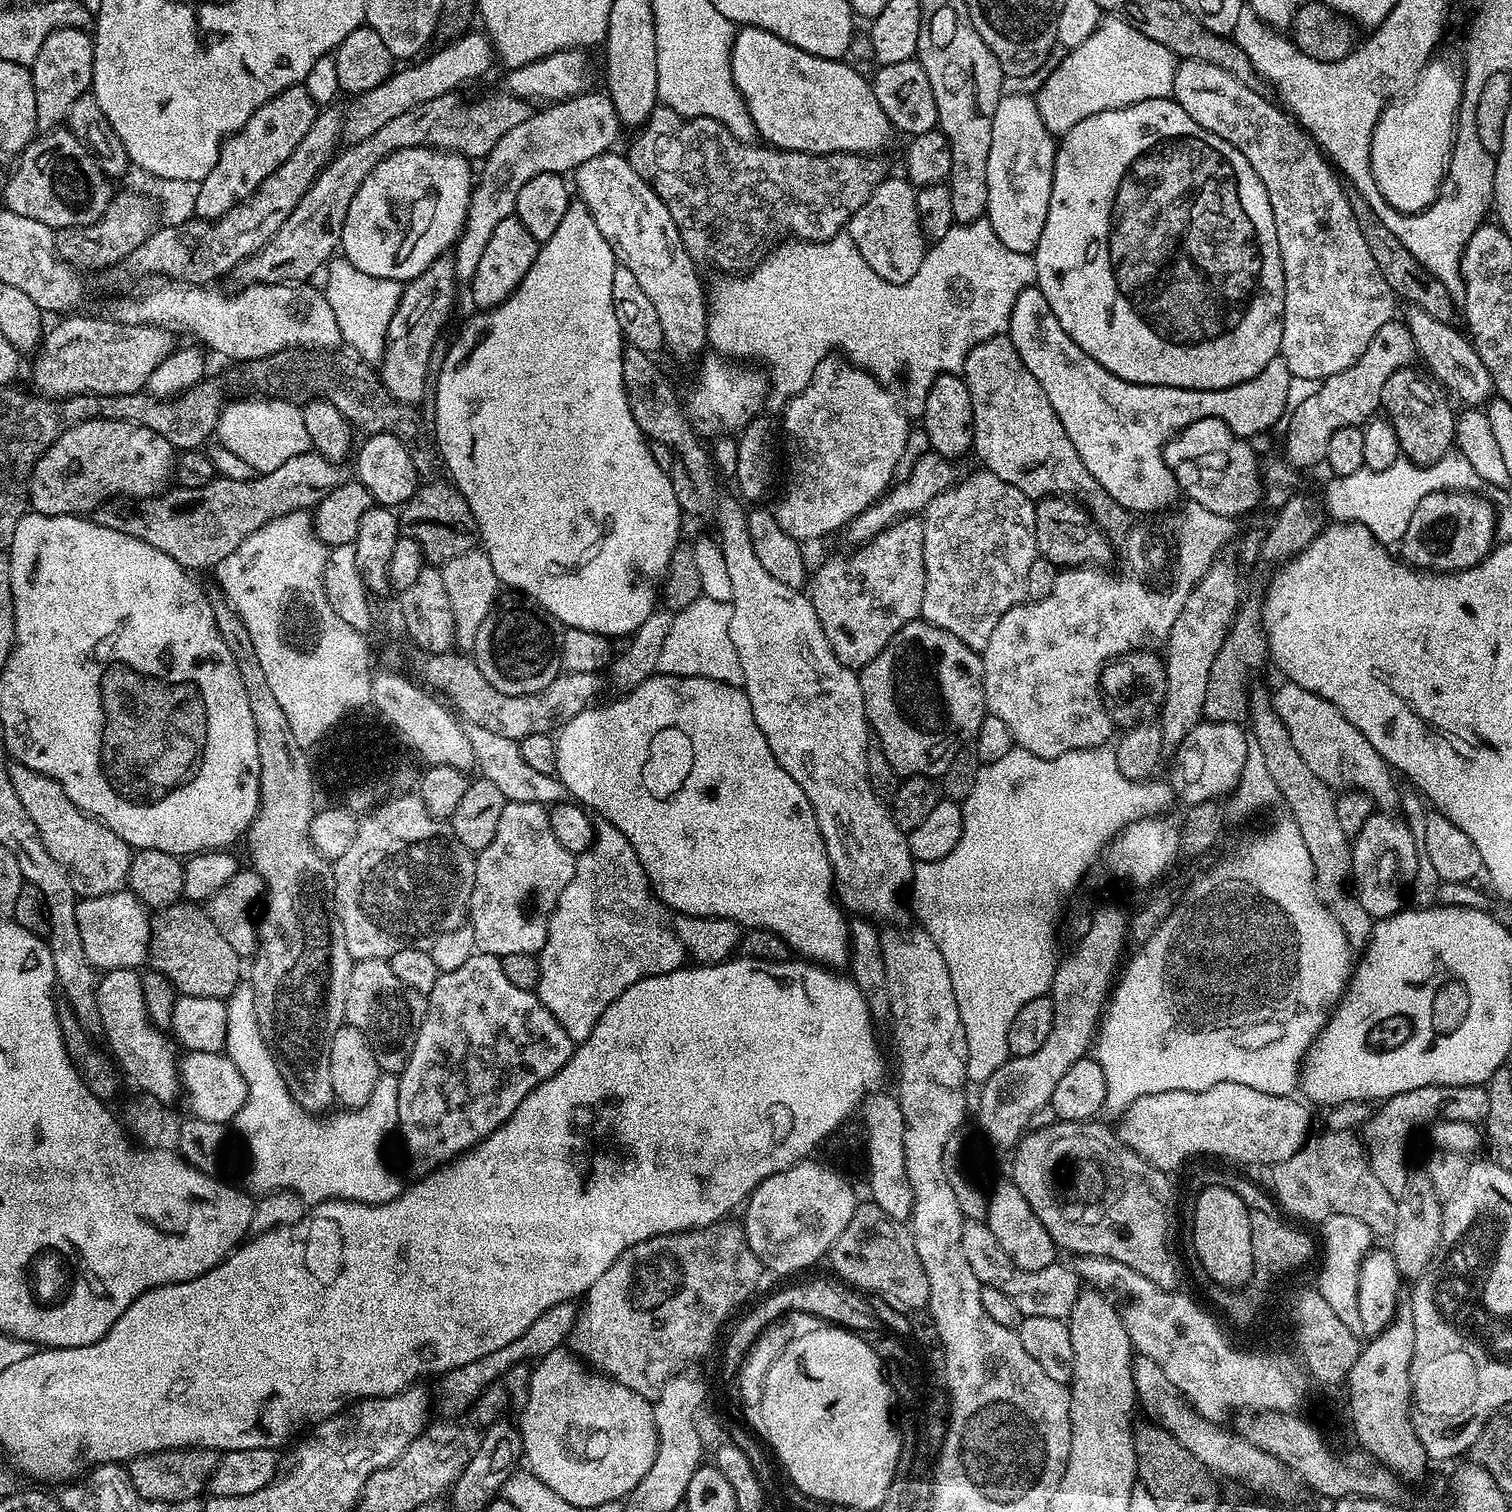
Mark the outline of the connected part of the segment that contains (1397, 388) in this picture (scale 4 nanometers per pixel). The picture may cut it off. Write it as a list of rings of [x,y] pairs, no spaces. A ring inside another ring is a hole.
[[[1409,366],[1390,374],[1386,386],[1382,386],[1380,408],[1398,434],[1403,459],[1413,460],[1416,464],[1433,464],[1453,451],[1458,416],[1448,405],[1445,389],[1431,379],[1424,380],[1425,373],[1421,372],[1416,366]]]

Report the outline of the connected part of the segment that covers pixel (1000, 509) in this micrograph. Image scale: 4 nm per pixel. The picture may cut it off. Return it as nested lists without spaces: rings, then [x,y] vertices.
[[[979,470],[973,476],[957,479],[952,487],[938,494],[922,513],[924,525],[924,593],[920,616],[928,624],[954,634],[966,646],[983,653],[998,618],[1016,604],[1025,603],[1026,574],[1038,559],[1032,523],[1036,517],[1033,497],[1022,494],[1018,486],[1002,482],[998,474]]]

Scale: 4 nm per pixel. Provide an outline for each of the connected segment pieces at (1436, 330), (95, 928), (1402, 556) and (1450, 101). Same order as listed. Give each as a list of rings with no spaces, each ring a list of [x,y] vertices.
[[[1413,304],[1407,305],[1403,309],[1402,319],[1404,325],[1410,330],[1410,338],[1414,338],[1414,346],[1419,359],[1424,359],[1428,366],[1427,371],[1435,377],[1437,381],[1453,397],[1457,396],[1464,404],[1476,404],[1472,406],[1484,406],[1493,399],[1494,389],[1492,387],[1492,376],[1486,370],[1482,358],[1476,353],[1471,339],[1463,331],[1460,332],[1453,325],[1445,320],[1434,318],[1434,314],[1426,314]]]
[[[128,889],[81,899],[76,906],[76,917],[82,948],[93,968],[102,972],[110,969],[136,970],[147,961],[153,931],[152,916],[150,910]]]
[[[1472,490],[1426,494],[1426,498],[1422,498],[1418,506],[1414,506],[1410,526],[1406,526],[1406,534],[1398,542],[1399,559],[1417,570],[1433,572],[1461,572],[1463,568],[1472,568],[1484,559],[1492,551],[1498,536],[1498,512],[1497,509],[1492,509],[1490,501],[1476,495],[1480,494]]]
[[[1439,57],[1429,60],[1408,95],[1406,100],[1402,98],[1389,104],[1375,126],[1371,138],[1371,172],[1388,204],[1411,214],[1424,211],[1439,196],[1463,96],[1461,67]]]

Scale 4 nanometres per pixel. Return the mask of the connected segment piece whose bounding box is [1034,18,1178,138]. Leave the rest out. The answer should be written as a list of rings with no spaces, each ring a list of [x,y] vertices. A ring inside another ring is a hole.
[[[1105,19],[1082,46],[1063,55],[1064,61],[1034,92],[1038,114],[1053,138],[1063,138],[1082,118],[1090,118],[1090,114],[1172,96],[1177,57],[1124,20]]]

